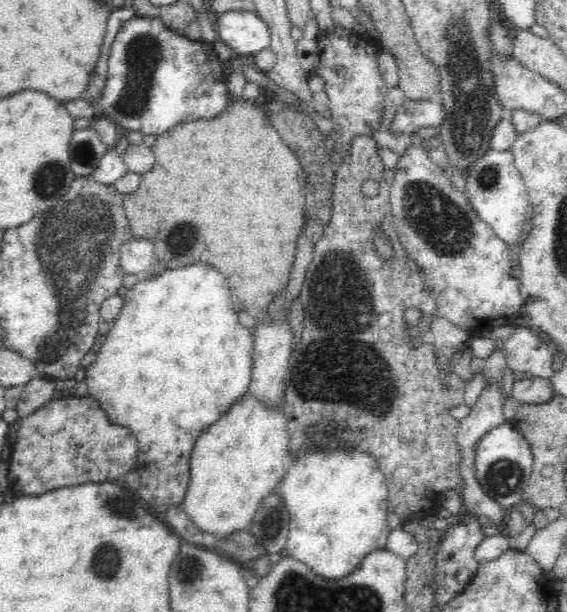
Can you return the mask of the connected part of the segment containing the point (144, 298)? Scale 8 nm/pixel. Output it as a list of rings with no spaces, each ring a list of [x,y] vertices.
[[[206,263],[184,265],[180,269],[166,269],[166,271],[153,274],[148,279],[140,279],[136,285],[128,289],[124,297],[122,309],[114,319],[106,334],[106,341],[101,345],[96,361],[85,368],[85,383],[88,396],[94,398],[100,407],[106,411],[114,425],[127,427],[138,440],[138,457],[135,469],[140,473],[140,489],[138,494],[147,508],[155,515],[164,515],[165,511],[174,504],[184,501],[190,481],[189,463],[193,452],[192,445],[198,435],[206,429],[206,425],[214,423],[222,414],[227,412],[230,404],[237,400],[243,393],[248,392],[253,366],[253,335],[252,329],[240,324],[237,312],[231,302],[231,291],[226,287],[224,277],[218,269]]]

